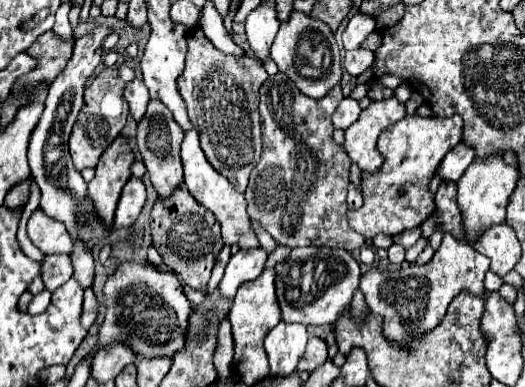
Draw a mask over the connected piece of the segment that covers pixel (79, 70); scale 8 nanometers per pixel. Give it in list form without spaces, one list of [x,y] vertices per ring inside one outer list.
[[[97,27],[89,35],[75,41],[73,57],[69,59],[63,73],[49,87],[49,93],[45,99],[45,109],[43,109],[39,123],[35,125],[35,129],[31,133],[29,153],[27,153],[31,177],[41,191],[41,203],[39,203],[41,211],[45,211],[45,213],[49,213],[49,217],[55,217],[61,223],[65,223],[67,231],[71,233],[71,239],[81,241],[85,245],[85,249],[95,249],[99,243],[103,243],[111,235],[113,225],[105,225],[97,217],[93,201],[87,195],[87,183],[83,181],[81,173],[77,173],[77,169],[71,163],[71,157],[67,151],[67,141],[69,141],[71,127],[77,119],[77,113],[83,107],[85,83],[93,75],[97,63],[101,61],[101,55],[103,55],[101,41],[109,33],[111,33],[111,29]]]

